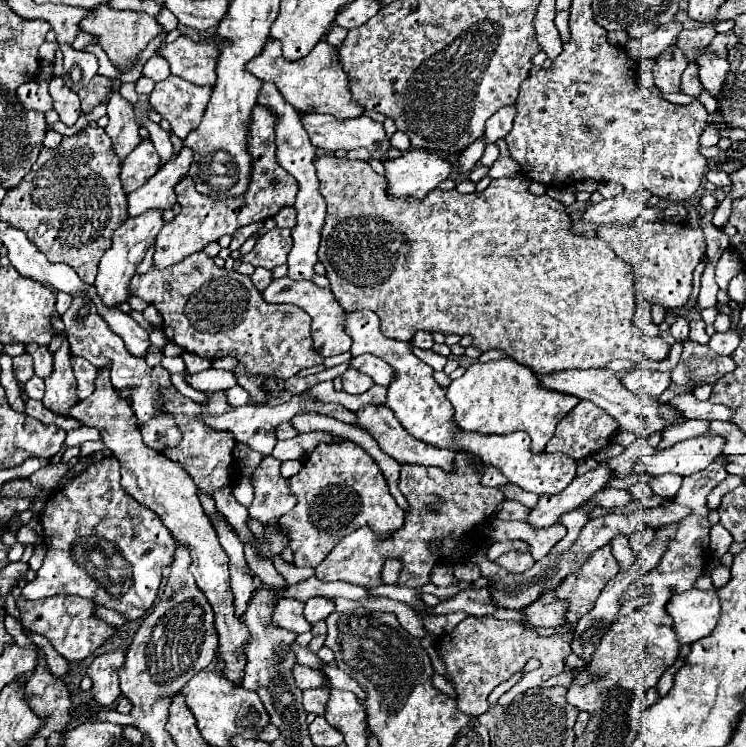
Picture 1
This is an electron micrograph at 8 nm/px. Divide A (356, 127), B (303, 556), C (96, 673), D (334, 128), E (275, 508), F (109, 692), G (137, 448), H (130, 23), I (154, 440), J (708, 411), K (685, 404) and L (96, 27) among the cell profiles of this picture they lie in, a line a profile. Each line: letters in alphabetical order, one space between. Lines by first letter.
A D
B
C F
E
G
H L
I
J K

